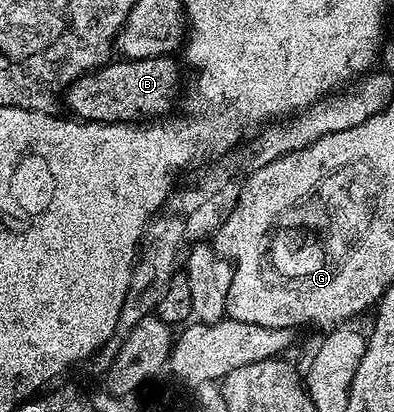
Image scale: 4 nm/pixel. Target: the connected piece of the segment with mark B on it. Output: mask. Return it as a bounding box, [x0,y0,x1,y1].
[62,55,180,123]

